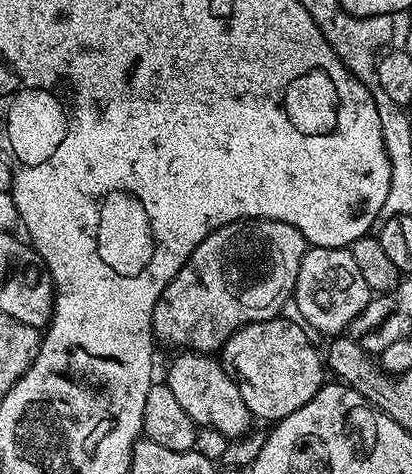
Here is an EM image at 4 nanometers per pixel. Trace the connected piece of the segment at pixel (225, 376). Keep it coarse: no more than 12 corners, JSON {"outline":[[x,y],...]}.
{"outline":[[179,352],[165,385],[196,427],[229,440],[253,415],[210,354]]}

